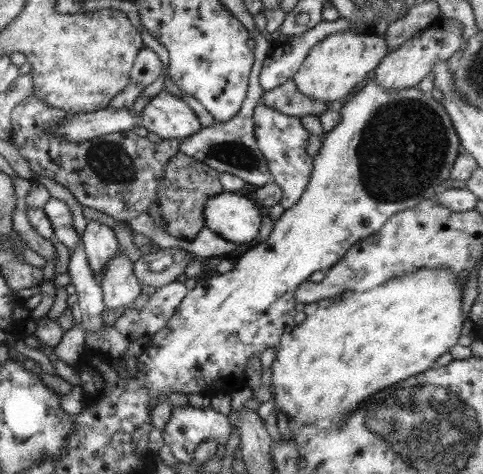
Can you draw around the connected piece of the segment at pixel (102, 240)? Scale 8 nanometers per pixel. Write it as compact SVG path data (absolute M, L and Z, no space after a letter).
M95 219L87 221L85 233L81 235L81 241L85 245L85 253L87 253L87 263L89 269L95 273L97 279L101 279L103 267L107 265L107 261L117 253L117 239L113 235L113 229L97 223Z

